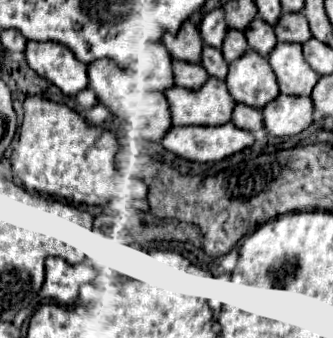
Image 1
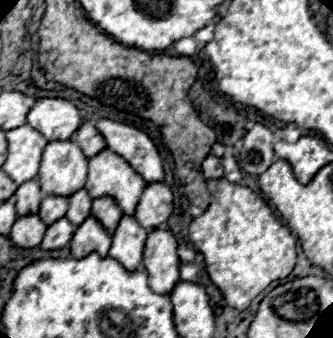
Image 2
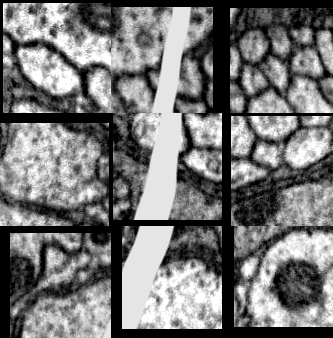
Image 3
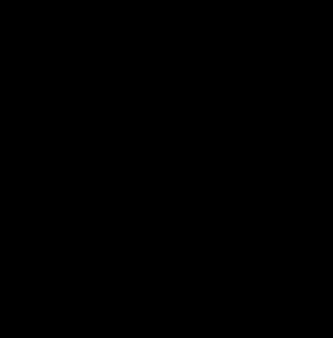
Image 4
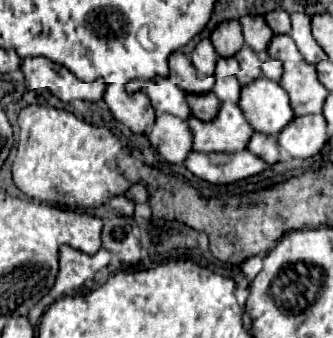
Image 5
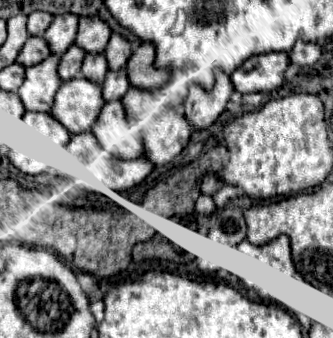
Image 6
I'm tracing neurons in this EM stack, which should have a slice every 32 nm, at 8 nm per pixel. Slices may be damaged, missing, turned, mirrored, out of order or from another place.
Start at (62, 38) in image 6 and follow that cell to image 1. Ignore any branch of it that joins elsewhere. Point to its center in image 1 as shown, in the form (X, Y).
(268, 2)

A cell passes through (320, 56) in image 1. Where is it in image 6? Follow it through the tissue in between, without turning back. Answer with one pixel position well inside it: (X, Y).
(9, 78)

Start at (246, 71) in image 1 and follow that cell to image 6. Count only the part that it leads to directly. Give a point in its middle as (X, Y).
(76, 104)

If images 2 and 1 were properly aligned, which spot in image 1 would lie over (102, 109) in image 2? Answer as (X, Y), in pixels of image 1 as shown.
(259, 153)

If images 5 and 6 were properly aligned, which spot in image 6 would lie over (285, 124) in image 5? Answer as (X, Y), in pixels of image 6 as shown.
(63, 119)

